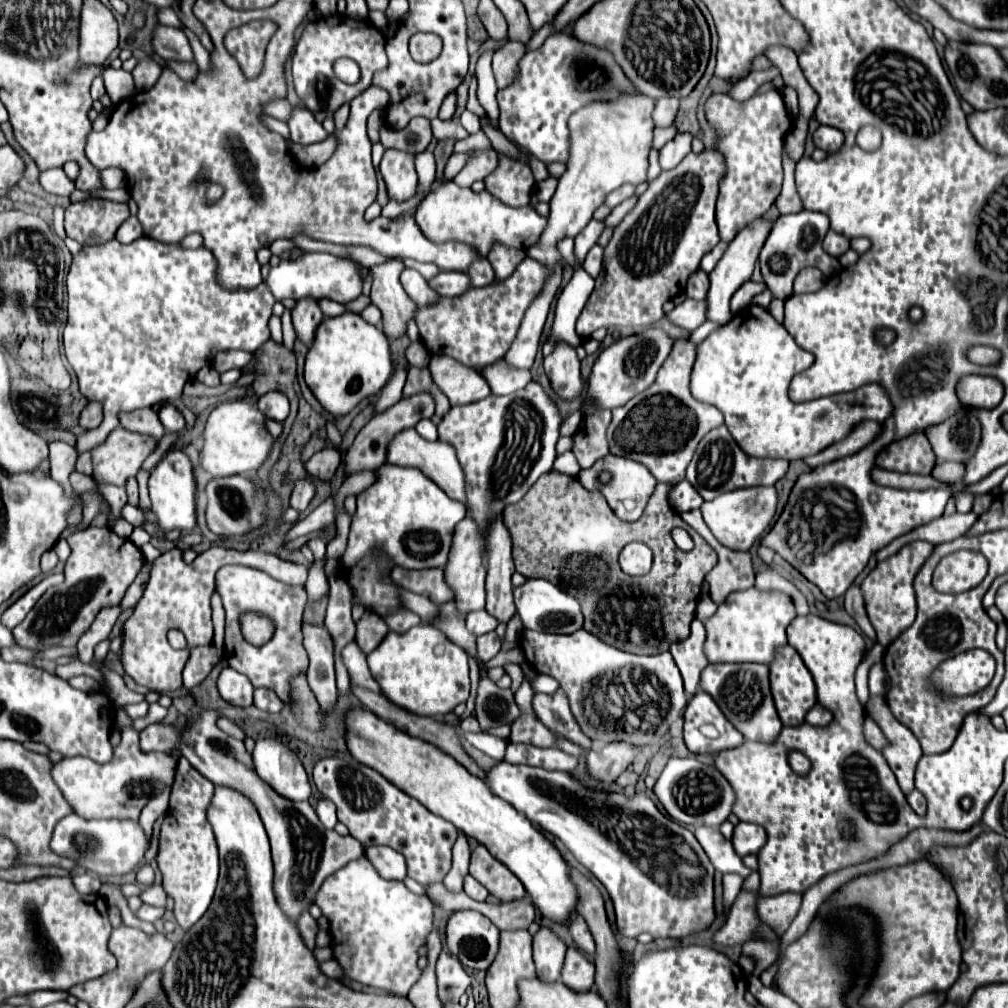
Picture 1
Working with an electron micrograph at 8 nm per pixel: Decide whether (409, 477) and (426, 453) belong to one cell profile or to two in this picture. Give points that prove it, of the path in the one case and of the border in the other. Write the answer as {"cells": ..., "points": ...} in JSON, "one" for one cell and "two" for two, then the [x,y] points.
{"cells":"two","points":[[387,461],[397,464],[397,466],[418,468],[431,478],[433,482],[436,482],[439,488],[448,493],[453,500],[458,500],[467,508]]}

